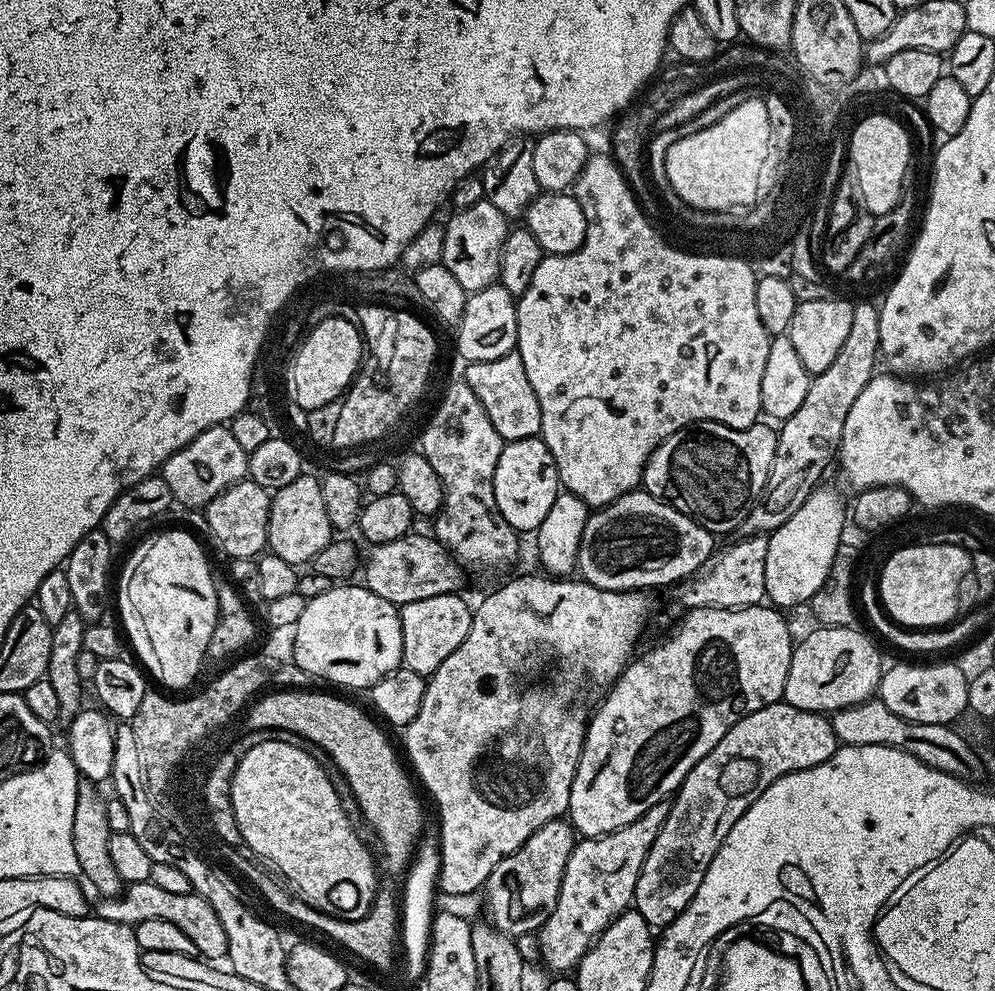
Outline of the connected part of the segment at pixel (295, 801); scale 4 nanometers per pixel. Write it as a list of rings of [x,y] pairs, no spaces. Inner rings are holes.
[[[283,740],[266,741],[247,750],[232,776],[230,802],[243,847],[253,857],[261,856],[256,858],[269,860],[273,864],[271,867],[312,907],[338,916],[341,920],[360,920],[368,913],[378,885],[372,856],[344,813],[345,801],[335,793],[335,786],[331,784],[326,771],[310,754]],[[343,884],[352,891],[352,896],[335,904],[328,895]]]

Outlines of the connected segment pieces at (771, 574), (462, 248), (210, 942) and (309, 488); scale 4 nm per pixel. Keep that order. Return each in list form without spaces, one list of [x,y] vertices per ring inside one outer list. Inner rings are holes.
[[[817,487],[810,498],[806,498],[804,505],[768,536],[765,597],[777,609],[789,610],[799,604],[807,605],[812,596],[818,594],[818,586],[826,582],[834,554],[840,549],[844,520],[846,524],[846,500],[844,504],[843,498],[834,489],[824,487]]]
[[[485,199],[451,214],[453,216],[444,224],[446,242],[442,244],[440,263],[446,266],[446,270],[450,270],[450,274],[454,274],[464,292],[471,294],[486,290],[486,286],[497,283],[500,279],[502,242],[506,242],[510,227],[509,217],[504,216],[498,206]]]
[[[143,880],[137,884],[128,884],[119,896],[104,898],[99,902],[101,904],[97,908],[95,905],[94,912],[95,915],[101,916],[103,920],[113,920],[114,922],[122,922],[123,924],[135,926],[146,922],[150,918],[162,918],[162,922],[174,922],[174,926],[178,926],[178,930],[182,930],[182,934],[186,934],[186,938],[190,938],[190,942],[194,942],[197,953],[205,961],[223,961],[227,957],[228,943],[226,942],[226,930],[222,930],[222,924],[218,922],[218,916],[214,914],[214,908],[194,891],[187,892],[186,894],[169,894],[167,890],[161,890],[159,886],[154,886],[151,880]]]
[[[301,474],[290,482],[290,486],[282,486],[271,493],[272,505],[270,506],[270,522],[268,523],[268,547],[267,551],[274,553],[278,558],[297,566],[311,565],[312,559],[334,539],[334,529],[330,517],[326,515],[326,506],[322,499],[322,486],[317,477]]]

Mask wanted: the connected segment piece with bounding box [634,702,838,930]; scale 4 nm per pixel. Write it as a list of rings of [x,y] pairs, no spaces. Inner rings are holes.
[[[786,703],[771,704],[737,720],[730,730],[686,774],[674,793],[672,809],[644,859],[636,883],[634,908],[653,929],[662,930],[694,898],[718,846],[730,826],[776,780],[791,772],[818,766],[836,752],[838,741],[827,715],[798,710]]]

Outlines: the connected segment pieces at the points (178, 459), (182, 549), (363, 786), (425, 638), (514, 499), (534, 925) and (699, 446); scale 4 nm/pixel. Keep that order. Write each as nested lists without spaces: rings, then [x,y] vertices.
[[[216,424],[213,428],[202,430],[202,434],[182,446],[182,450],[170,454],[164,463],[162,475],[177,505],[185,509],[203,510],[210,501],[218,498],[218,494],[248,476],[248,454],[234,439],[231,427]]]
[[[191,531],[160,532],[144,540],[136,548],[139,561],[128,557],[118,582],[118,610],[125,637],[129,638],[141,665],[162,684],[165,689],[184,688],[196,680],[200,667],[206,664],[210,634],[218,622],[218,598],[216,597],[216,576],[208,565],[204,548],[195,540]]]
[[[272,690],[269,696],[261,695],[247,709],[249,712],[244,720],[244,728],[254,731],[267,728],[296,731],[326,750],[346,776],[346,781],[350,782],[353,790],[351,799],[360,807],[369,826],[376,831],[380,848],[388,855],[388,864],[394,870],[392,872],[403,873],[413,858],[426,817],[426,812],[420,809],[420,800],[412,789],[413,777],[404,773],[391,742],[384,737],[385,729],[375,719],[372,721],[350,701],[324,691]]]
[[[442,594],[434,598],[422,598],[422,602],[399,605],[402,622],[403,667],[414,670],[425,678],[432,675],[466,638],[472,625],[473,609],[460,594]]]
[[[531,436],[525,440],[509,440],[505,443],[494,470],[494,498],[498,502],[498,510],[502,510],[502,518],[506,518],[506,522],[510,522],[517,533],[535,533],[542,518],[546,518],[550,511],[550,506],[554,506],[554,498],[561,490],[556,463],[543,438]]]
[[[561,818],[546,822],[546,826],[526,838],[522,847],[502,858],[502,862],[494,866],[482,889],[482,896],[488,899],[487,919],[492,927],[513,938],[521,938],[527,932],[539,933],[552,913],[558,890],[562,886],[564,867],[577,843],[571,823]]]
[[[699,420],[696,424],[687,424],[682,430],[670,434],[670,438],[663,440],[650,454],[644,466],[643,491],[654,498],[665,500],[670,506],[674,506],[674,510],[696,520],[707,532],[735,533],[739,529],[740,521],[744,519],[745,512],[766,486],[770,466],[774,462],[776,434],[777,429],[767,428],[764,422],[754,423],[748,428],[731,428],[713,420]]]

